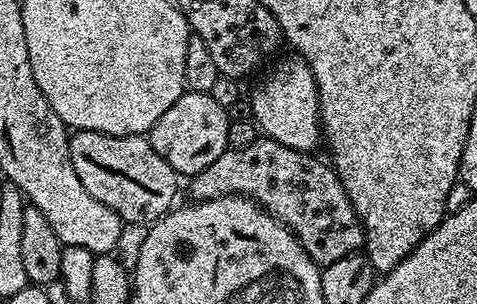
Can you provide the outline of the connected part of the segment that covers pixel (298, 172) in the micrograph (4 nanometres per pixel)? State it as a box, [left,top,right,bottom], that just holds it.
[192,136,364,267]

